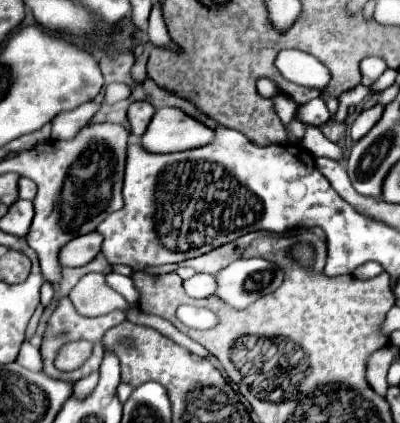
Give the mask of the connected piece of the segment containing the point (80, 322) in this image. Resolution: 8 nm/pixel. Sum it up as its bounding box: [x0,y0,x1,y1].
[39,296,125,382]

